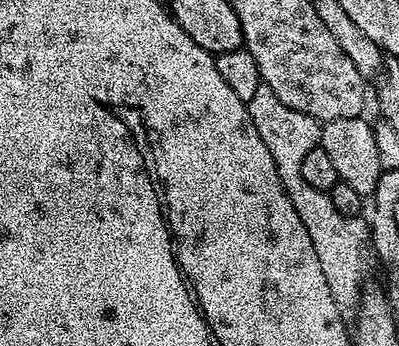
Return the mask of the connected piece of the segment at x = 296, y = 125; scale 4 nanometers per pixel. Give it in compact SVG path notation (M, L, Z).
M267 84L257 86L253 98L245 103L249 118L253 118L253 126L257 126L257 134L261 134L261 142L265 142L269 154L273 154L273 166L277 166L283 189L289 194L289 202L293 202L293 210L297 210L297 218L301 218L309 238L313 238L313 250L317 250L317 262L325 274L329 294L333 294L333 302L337 302L337 310L344 318L354 317L364 287L363 247L369 244L369 224L362 215L341 214L341 210L333 206L330 192L313 190L313 186L301 178L301 161L305 154L321 144L320 121L309 114L301 114L301 110L285 106L285 102L281 102Z

